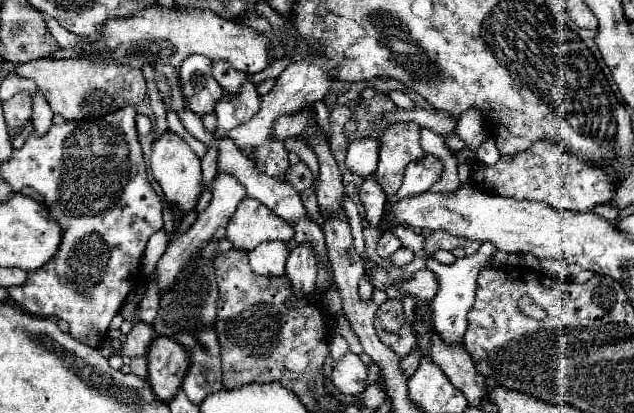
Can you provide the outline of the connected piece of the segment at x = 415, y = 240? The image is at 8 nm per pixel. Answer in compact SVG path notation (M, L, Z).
M390 227L388 229L390 233L398 235L398 239L402 241L404 247L412 249L416 257L422 257L426 261L426 267L434 271L438 283L440 283L440 289L436 293L436 297L432 299L432 321L434 321L434 329L436 333L440 333L440 337L448 343L452 341L460 341L466 333L466 325L468 325L468 311L472 309L472 303L474 303L474 293L476 293L476 279L478 279L478 273L490 265L490 259L494 257L496 249L492 247L492 243L484 243L474 255L468 255L468 257L462 257L462 259L456 259L452 265L444 265L444 263L438 263L432 255L426 253L424 249L424 237L408 227Z

